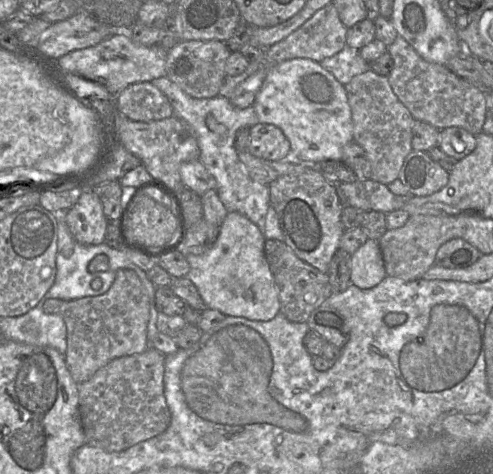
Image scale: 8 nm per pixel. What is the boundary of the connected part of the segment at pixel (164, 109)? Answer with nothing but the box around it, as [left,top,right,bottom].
[104,82,173,122]

